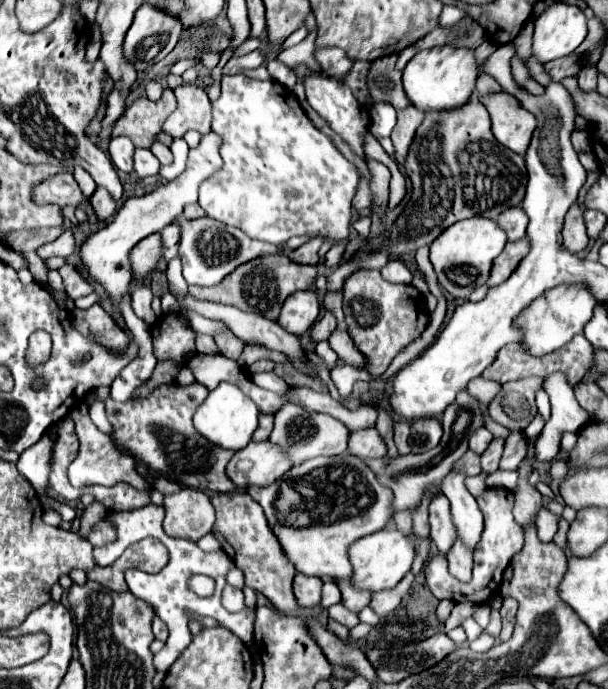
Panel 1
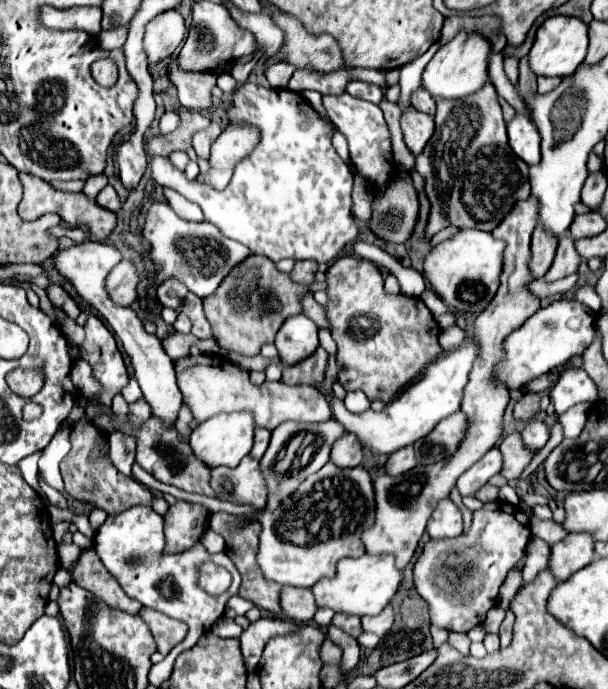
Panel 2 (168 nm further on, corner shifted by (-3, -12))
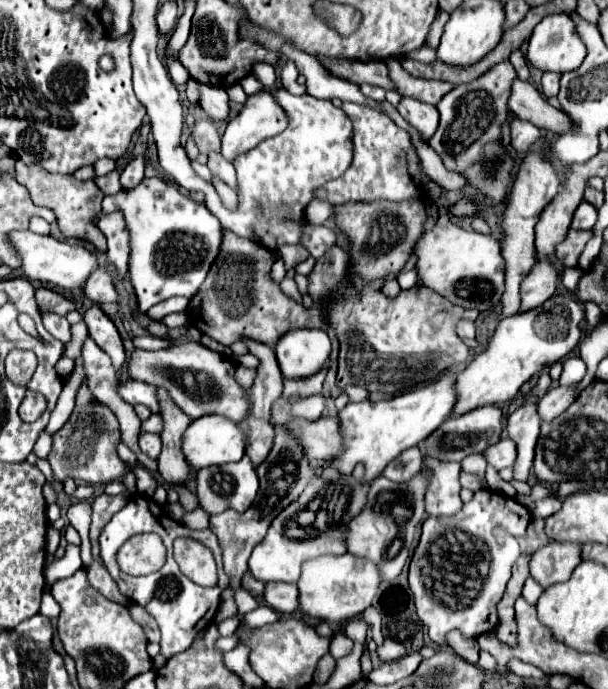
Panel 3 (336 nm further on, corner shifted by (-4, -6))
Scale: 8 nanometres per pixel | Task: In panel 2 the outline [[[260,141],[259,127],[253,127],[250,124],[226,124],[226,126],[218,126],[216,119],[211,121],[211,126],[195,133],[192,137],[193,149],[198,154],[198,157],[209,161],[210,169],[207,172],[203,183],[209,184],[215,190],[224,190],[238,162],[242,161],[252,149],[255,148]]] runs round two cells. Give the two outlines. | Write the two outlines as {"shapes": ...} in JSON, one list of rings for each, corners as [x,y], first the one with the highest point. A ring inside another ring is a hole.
{"shapes":[[[[213,119],[211,121],[211,126],[194,134],[192,137],[192,144],[198,157],[200,156],[200,158],[209,161],[212,144],[218,139],[223,129],[224,126],[218,126],[218,124],[216,124],[216,119]]],[[[226,124],[212,144],[210,169],[203,178],[203,183],[215,190],[224,190],[232,178],[236,164],[246,158],[259,141],[259,127],[250,124]]]]}

